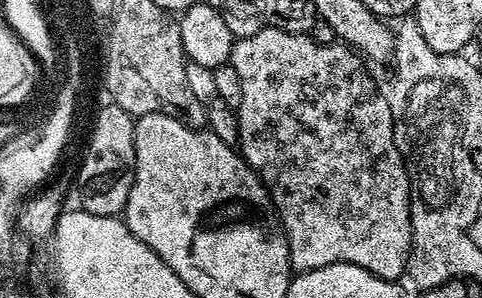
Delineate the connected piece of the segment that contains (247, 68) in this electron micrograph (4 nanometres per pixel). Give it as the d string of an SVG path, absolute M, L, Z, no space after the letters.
M267 25L253 36L237 38L233 42L230 66L238 73L242 85L240 105L235 112L238 124L238 151L256 170L268 189L268 195L272 198L272 204L280 216L280 224L284 226L284 235L288 239L293 272L322 269L335 263L353 263L378 277L396 281L401 278L400 274L403 276L407 272L408 260L412 258L412 186L408 180L404 158L400 156L398 145L394 141L396 120L392 118L393 106L389 96L383 95L376 88L371 73L364 68L365 60L353 48L340 41L324 42L328 41L317 41L311 34L286 33L282 29Z

